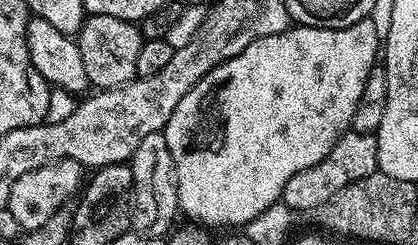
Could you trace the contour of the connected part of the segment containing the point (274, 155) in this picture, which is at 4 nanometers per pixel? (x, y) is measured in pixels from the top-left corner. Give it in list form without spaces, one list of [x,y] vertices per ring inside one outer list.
[[[370,18],[360,20],[346,28],[303,28],[300,26],[290,26],[283,34],[271,34],[271,38],[259,38],[243,50],[243,54],[235,54],[235,58],[224,60],[219,66],[215,66],[175,106],[171,118],[166,122],[163,129],[167,138],[167,150],[171,150],[171,158],[175,166],[175,178],[177,179],[177,206],[182,213],[185,212],[190,221],[202,226],[214,226],[213,224],[238,224],[244,226],[255,218],[255,214],[263,214],[267,206],[278,203],[281,198],[283,186],[291,182],[291,178],[299,170],[307,170],[315,166],[315,162],[323,162],[335,146],[335,142],[344,132],[350,131],[355,105],[359,103],[359,97],[363,94],[363,86],[367,82],[367,74],[378,63],[379,49],[382,47],[383,40],[377,36],[376,19]]]

